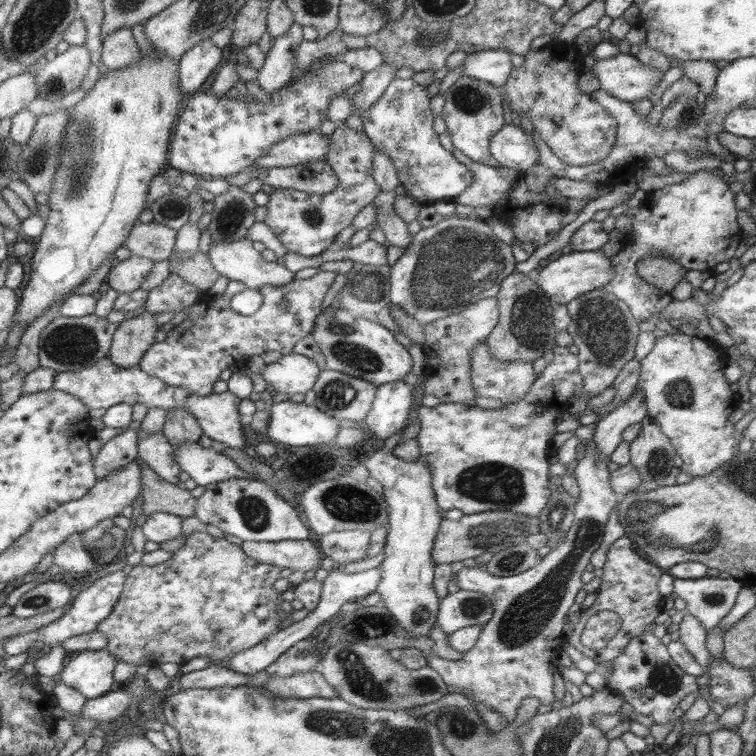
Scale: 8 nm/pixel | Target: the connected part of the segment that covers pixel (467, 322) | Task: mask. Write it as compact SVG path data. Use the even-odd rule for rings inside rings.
M495 297L482 298L477 302L464 307L457 314L450 314L443 318L438 318L433 322L423 325L424 342L421 344L424 353L427 356L427 366L423 372L424 394L433 394L439 399L440 403L461 403L466 405L475 405L473 385L470 381L471 363L469 363L469 353L471 347L477 343L485 341L491 329L498 321L498 302Z

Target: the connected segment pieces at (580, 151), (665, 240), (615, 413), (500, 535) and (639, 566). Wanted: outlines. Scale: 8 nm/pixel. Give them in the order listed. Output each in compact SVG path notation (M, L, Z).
M553 40L540 49L528 51L525 62L521 67L512 68L509 77L501 87L501 96L506 96L511 113L519 118L527 116L533 131L547 144L554 156L569 166L586 166L598 163L607 157L611 147L615 144L615 120L606 114L605 110L594 102L589 95L577 90L577 78L582 75L582 55L574 47L574 43L565 43Z
M709 170L695 171L679 183L647 192L631 218L631 228L627 234L629 238L633 237L633 241L623 244L621 250L610 258L614 275L601 289L625 302L631 316L638 323L645 322L649 316L663 310L670 302L656 301L653 295L663 292L653 285L649 285L649 292L639 286L636 260L664 252L687 271L699 270L714 274L734 256L736 246L743 239L736 222L737 211L729 185Z
M633 389L625 402L605 413L597 421L592 434L592 440L596 444L596 453L609 461L609 455L623 440L622 430L629 425L640 423L647 415L643 389Z
M486 510L473 514L464 514L457 522L449 519L441 519L440 527L433 541L431 551L431 562L437 564L450 564L458 560L465 561L466 559L475 559L476 557L487 554L487 551L492 551L496 554L498 550L515 546L519 543L527 543L533 550L541 550L539 554L547 552L547 537L541 534L538 528L538 521L535 517L520 515L519 513L508 510Z
M623 535L615 540L606 550L605 556L606 562L602 567L603 576L600 578L600 586L596 590L597 596L595 596L593 604L585 609L585 616L591 616L600 610L613 611L619 615L622 622L621 627L608 645L599 650L591 650L581 646L580 635L581 628L583 628L581 622L575 624L574 630L565 639L573 648L594 661L596 666L602 662L613 660L618 654L622 653L631 638L652 629L654 620L664 611L665 601L665 598L657 591L657 581L665 571L659 569L659 566L655 566L654 563L648 562L646 557L635 549L630 538Z

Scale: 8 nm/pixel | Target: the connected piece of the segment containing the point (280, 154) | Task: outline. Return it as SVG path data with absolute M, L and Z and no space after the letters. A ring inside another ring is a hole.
M316 131L289 135L277 145L271 145L271 149L259 157L251 168L283 168L324 160L329 143L329 135Z

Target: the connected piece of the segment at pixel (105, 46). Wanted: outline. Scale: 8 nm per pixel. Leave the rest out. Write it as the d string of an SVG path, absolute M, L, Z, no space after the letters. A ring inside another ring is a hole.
M122 26L112 30L102 40L101 58L109 71L117 70L140 59L139 49L131 36L131 27Z

